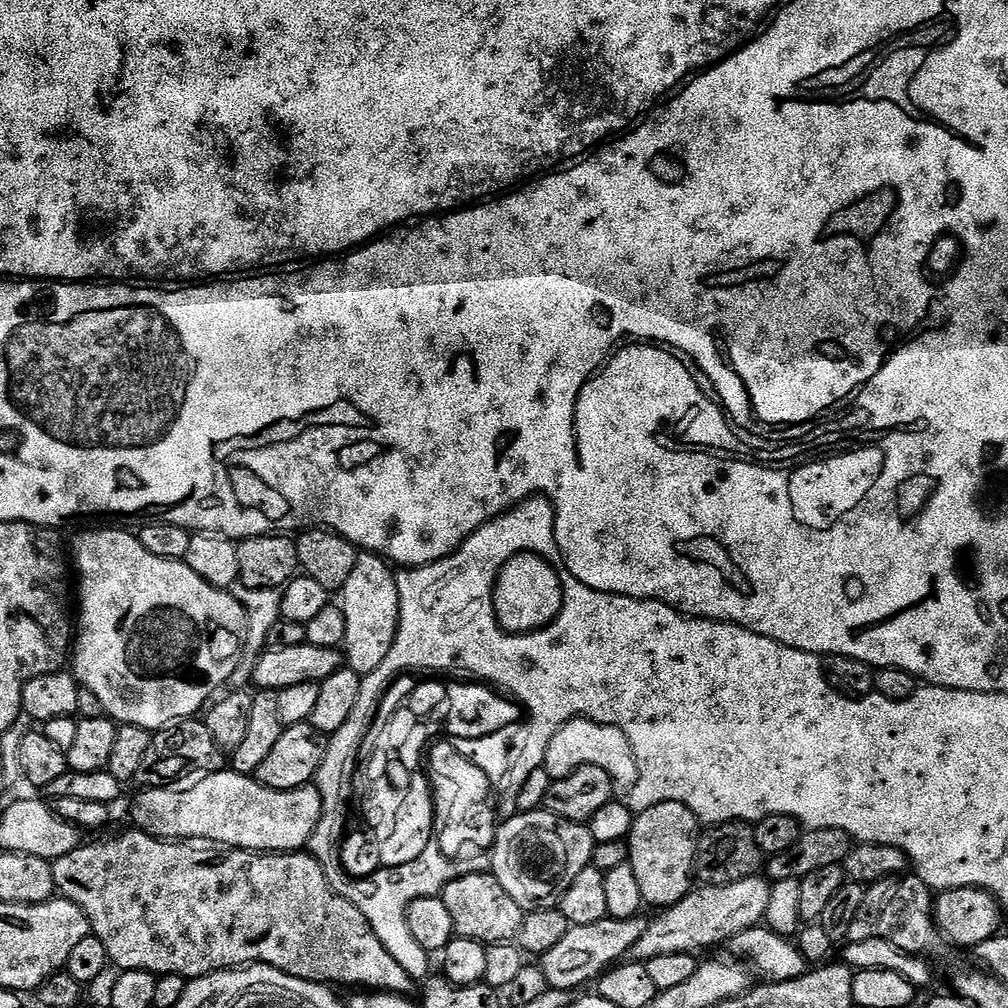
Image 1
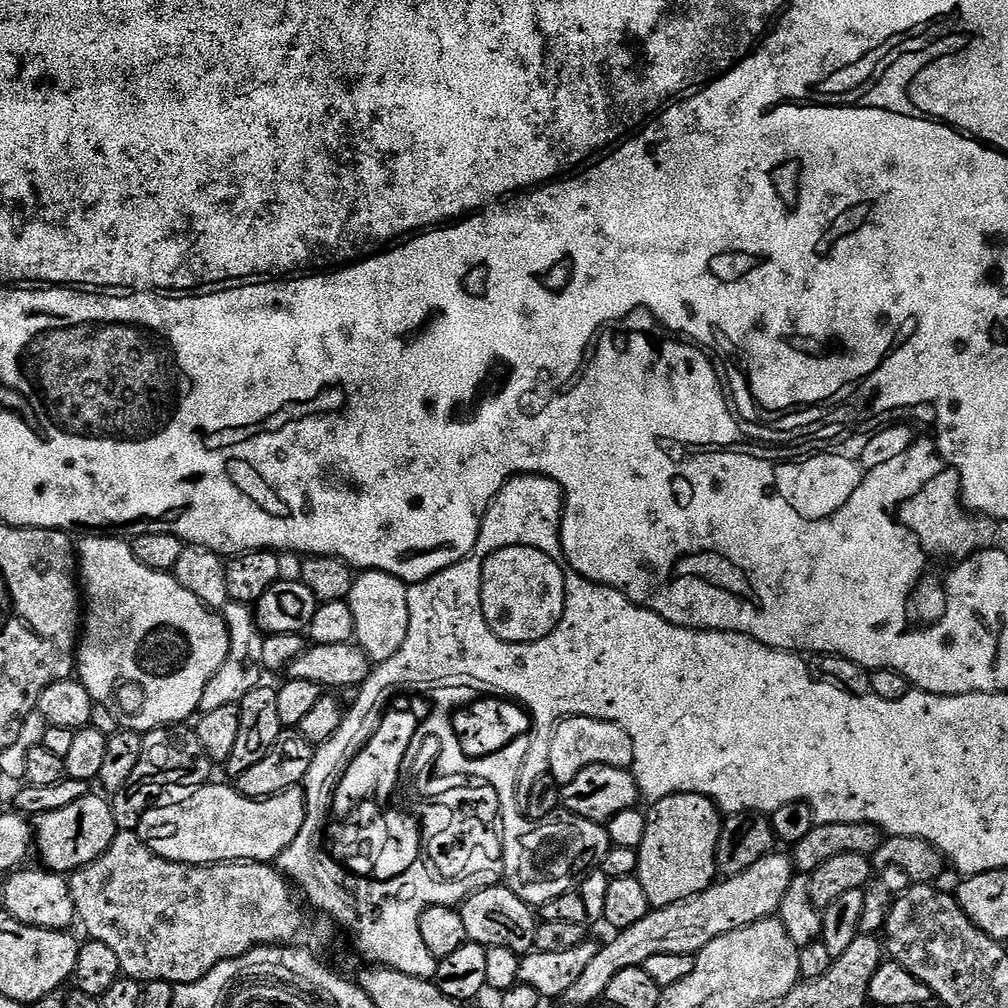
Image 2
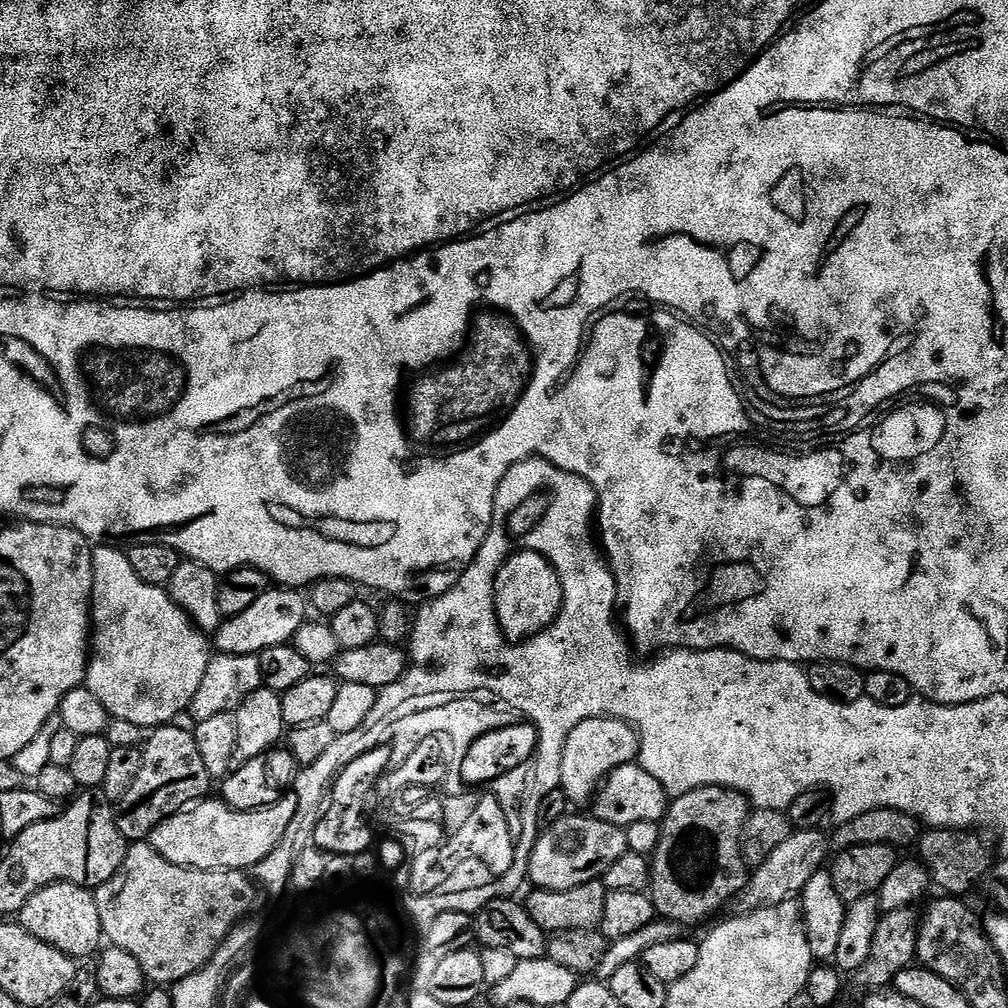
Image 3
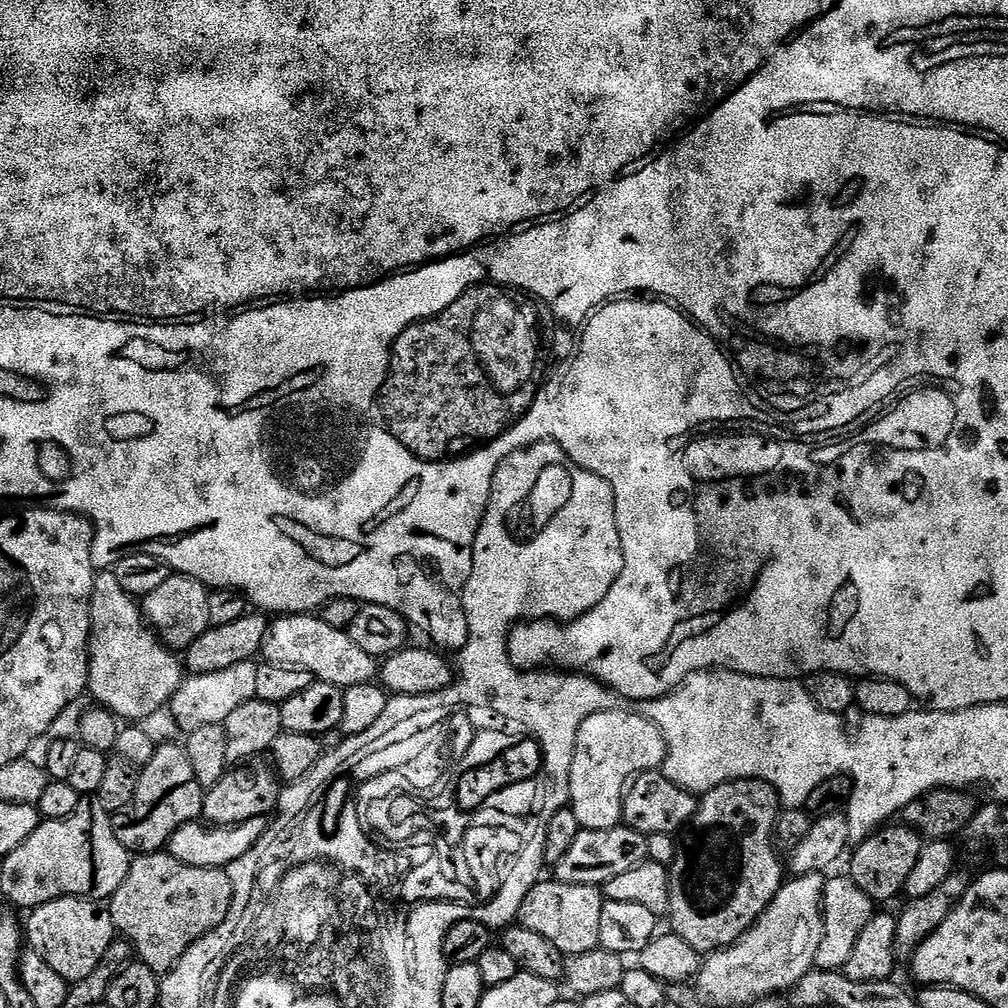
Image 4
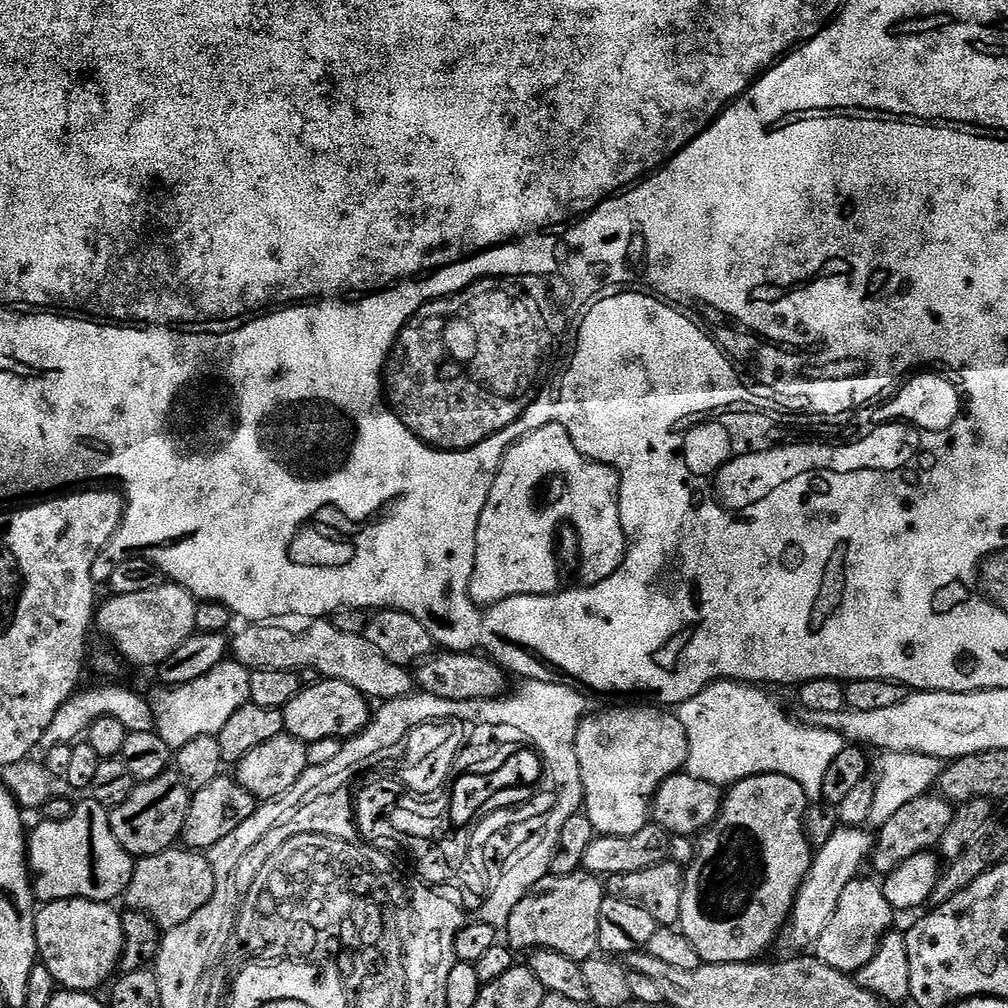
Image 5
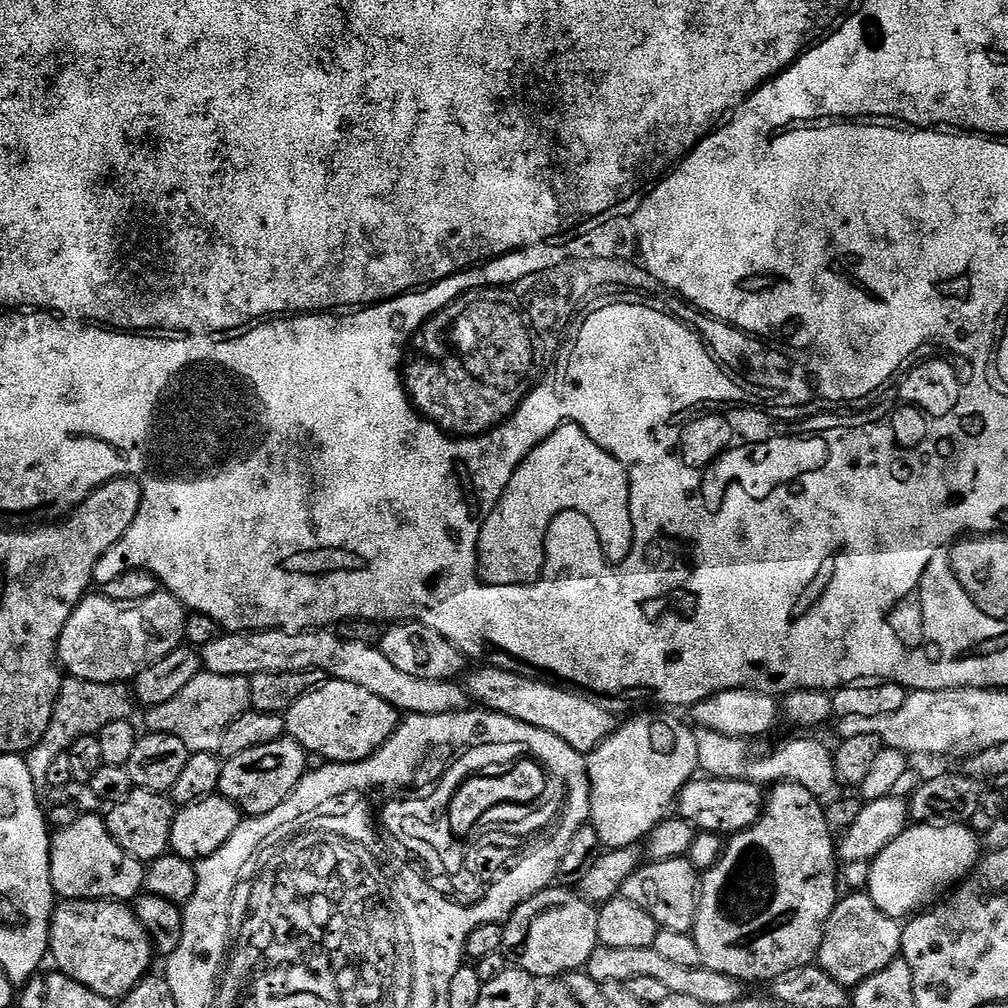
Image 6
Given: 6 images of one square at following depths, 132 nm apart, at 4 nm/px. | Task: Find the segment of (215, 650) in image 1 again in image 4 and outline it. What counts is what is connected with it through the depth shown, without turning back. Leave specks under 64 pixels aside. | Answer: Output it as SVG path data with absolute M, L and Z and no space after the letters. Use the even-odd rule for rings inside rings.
M115 571L99 573L92 591L92 637L88 640L88 692L97 705L109 708L124 722L139 722L159 708L165 707L178 690L186 672L182 660L173 649L165 646L146 623L141 605L118 586Z

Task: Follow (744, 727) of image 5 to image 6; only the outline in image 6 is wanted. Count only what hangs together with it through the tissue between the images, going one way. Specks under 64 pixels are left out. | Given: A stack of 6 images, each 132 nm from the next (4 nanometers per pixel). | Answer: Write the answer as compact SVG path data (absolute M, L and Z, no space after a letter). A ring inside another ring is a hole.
M707 730L696 732L698 742L698 758L700 768L709 777L717 780L751 780L761 786L777 784L797 784L806 786L810 794L824 798L829 795L832 784L837 783L836 762L830 748L819 744L816 740L788 740L773 750L772 756L751 756L749 745L738 738L726 738L726 734L718 734Z

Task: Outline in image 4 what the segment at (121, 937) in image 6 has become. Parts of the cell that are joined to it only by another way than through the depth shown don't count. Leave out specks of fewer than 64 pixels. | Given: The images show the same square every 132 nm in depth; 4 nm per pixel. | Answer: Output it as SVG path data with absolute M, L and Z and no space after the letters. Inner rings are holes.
M67 896L40 904L27 913L26 944L37 952L62 978L75 982L86 978L102 962L102 954L117 939L118 933L112 915L103 903L82 896Z

